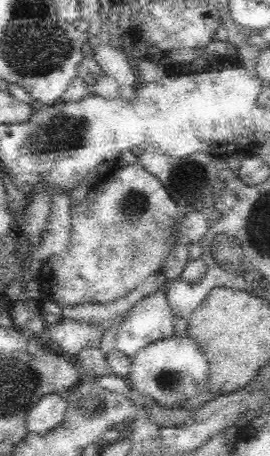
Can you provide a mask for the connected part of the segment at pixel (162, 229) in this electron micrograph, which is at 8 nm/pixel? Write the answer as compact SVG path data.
M131 163L117 168L104 183L95 190L93 201L74 206L71 220L71 242L67 252L43 261L37 282L32 286L38 290L42 300L53 300L61 308L80 302L106 303L121 298L141 284L150 274L161 270L161 264L170 255L173 246L172 228L181 210L169 196L159 179L141 163Z

